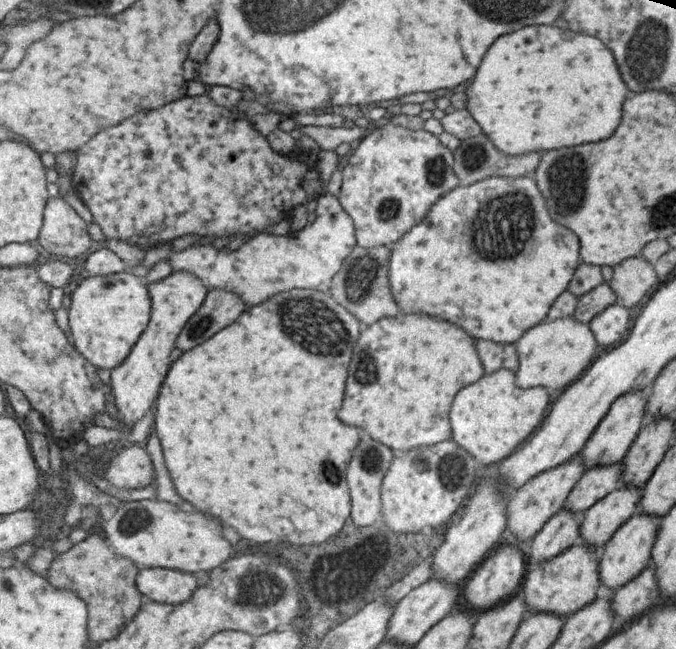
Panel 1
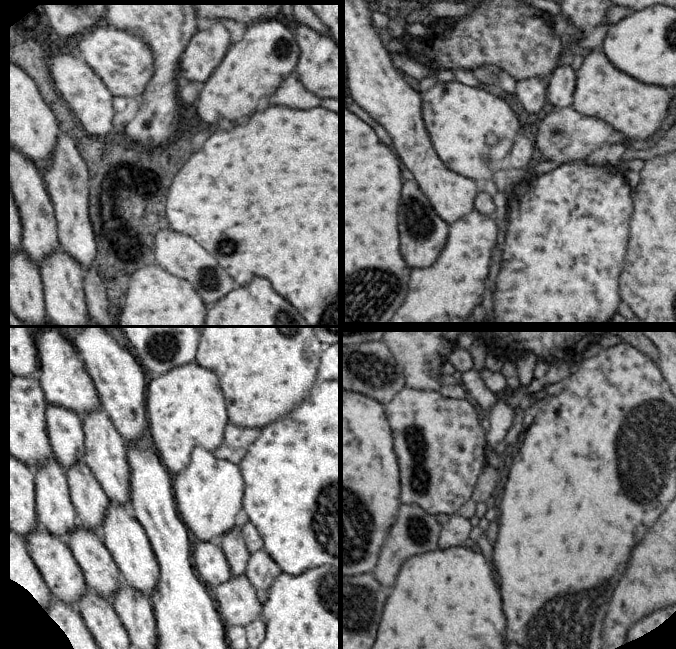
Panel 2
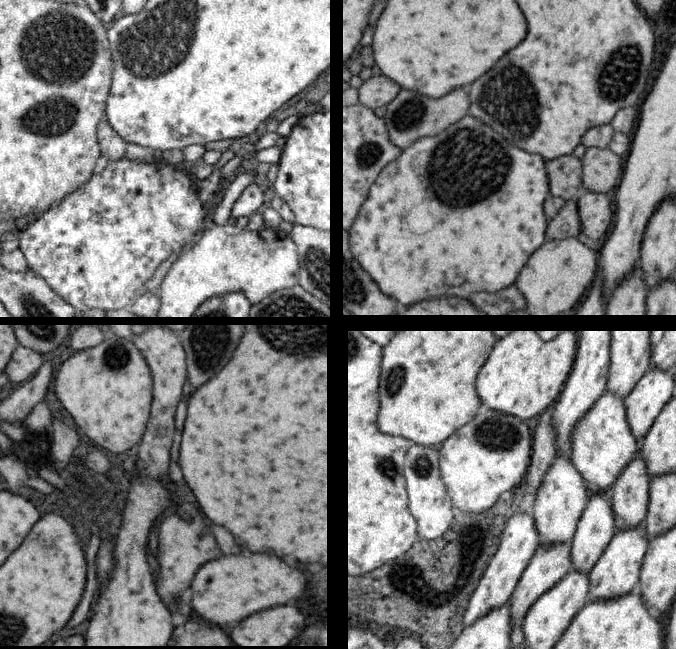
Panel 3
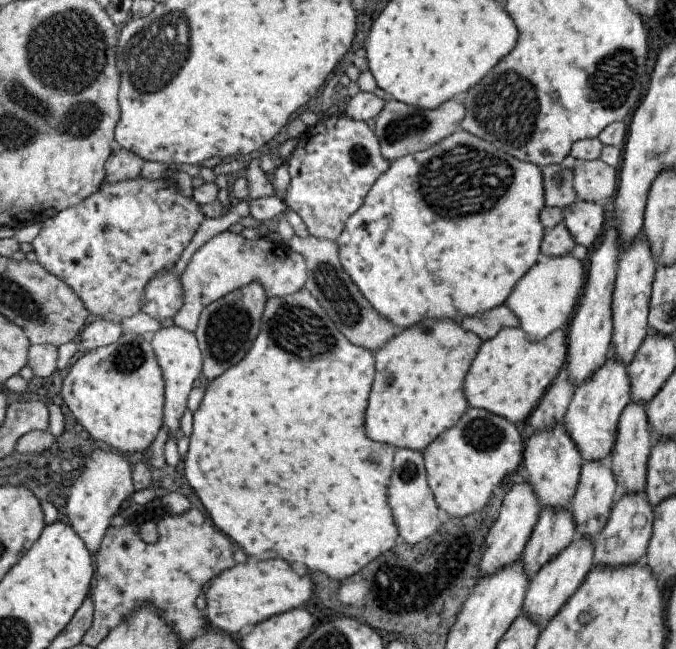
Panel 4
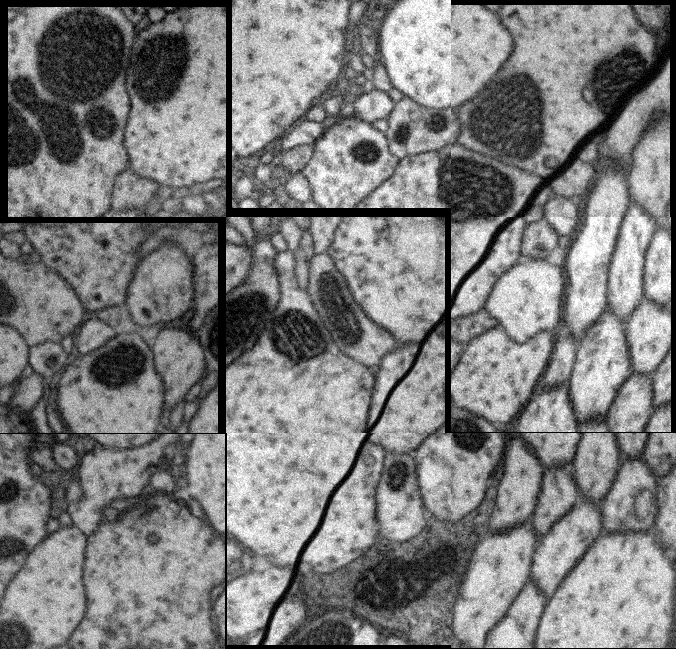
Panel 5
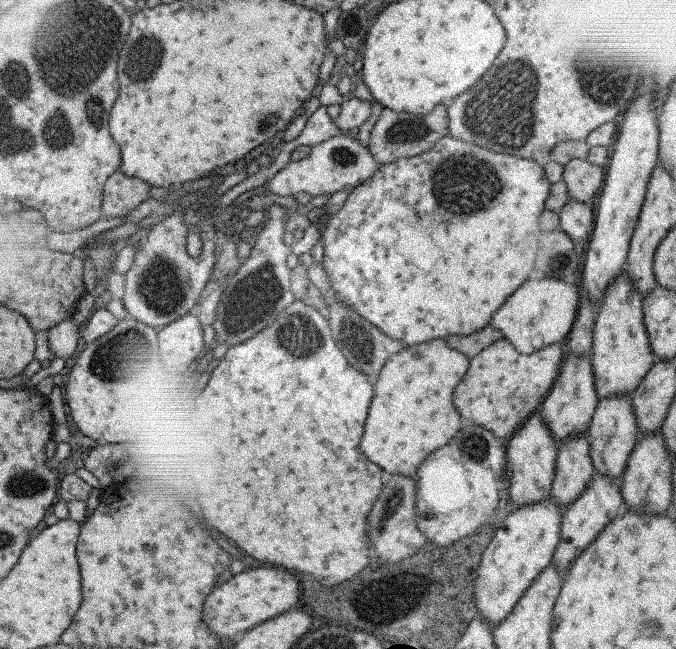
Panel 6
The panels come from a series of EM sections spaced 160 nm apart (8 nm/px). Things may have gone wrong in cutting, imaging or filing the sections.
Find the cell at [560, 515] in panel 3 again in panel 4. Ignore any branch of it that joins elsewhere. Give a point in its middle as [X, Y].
[553, 465]

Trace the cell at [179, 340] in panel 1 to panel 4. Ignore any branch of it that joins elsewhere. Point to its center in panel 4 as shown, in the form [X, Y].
[227, 328]

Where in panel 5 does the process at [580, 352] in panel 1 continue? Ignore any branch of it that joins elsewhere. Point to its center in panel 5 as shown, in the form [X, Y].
[528, 299]

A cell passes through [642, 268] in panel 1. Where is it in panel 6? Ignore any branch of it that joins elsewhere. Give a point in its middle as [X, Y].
[582, 180]

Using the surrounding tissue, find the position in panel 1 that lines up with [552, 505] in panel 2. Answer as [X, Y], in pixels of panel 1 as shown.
[381, 56]

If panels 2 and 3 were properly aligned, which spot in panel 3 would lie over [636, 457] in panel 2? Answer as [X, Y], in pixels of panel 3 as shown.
[179, 35]

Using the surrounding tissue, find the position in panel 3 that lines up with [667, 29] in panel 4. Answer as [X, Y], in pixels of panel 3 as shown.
[671, 19]

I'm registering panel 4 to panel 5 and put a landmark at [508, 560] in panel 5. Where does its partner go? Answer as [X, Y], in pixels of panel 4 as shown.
[516, 566]

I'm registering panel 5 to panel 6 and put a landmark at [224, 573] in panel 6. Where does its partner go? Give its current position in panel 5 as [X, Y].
[232, 574]

